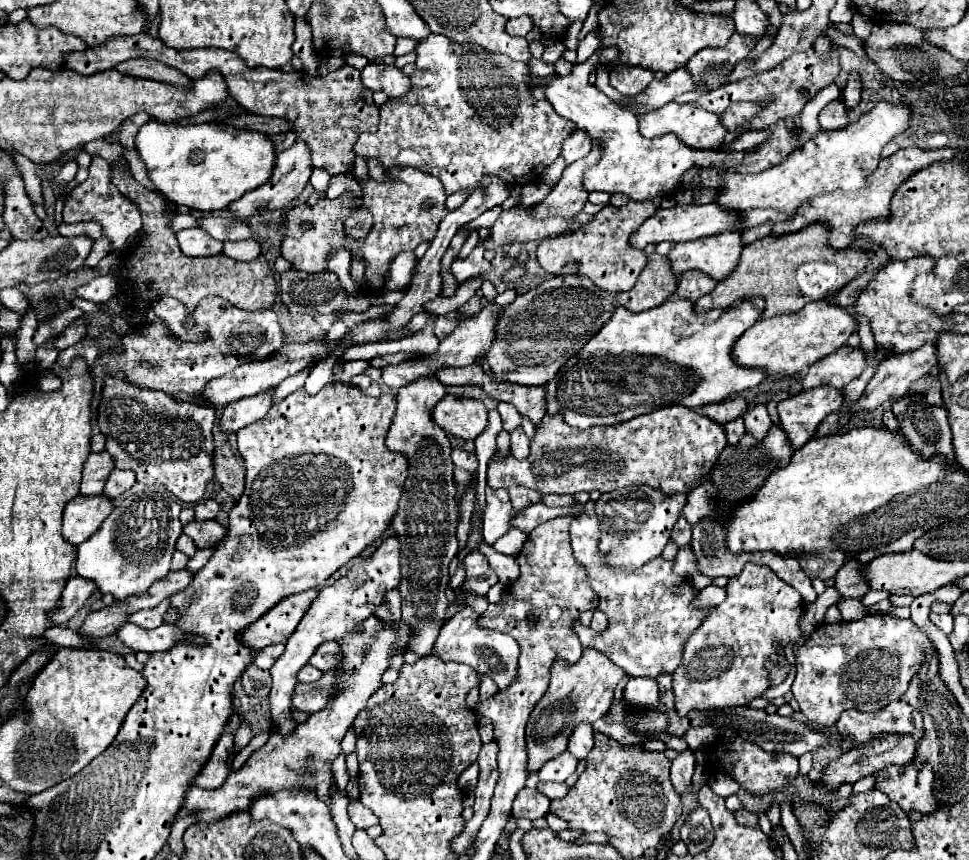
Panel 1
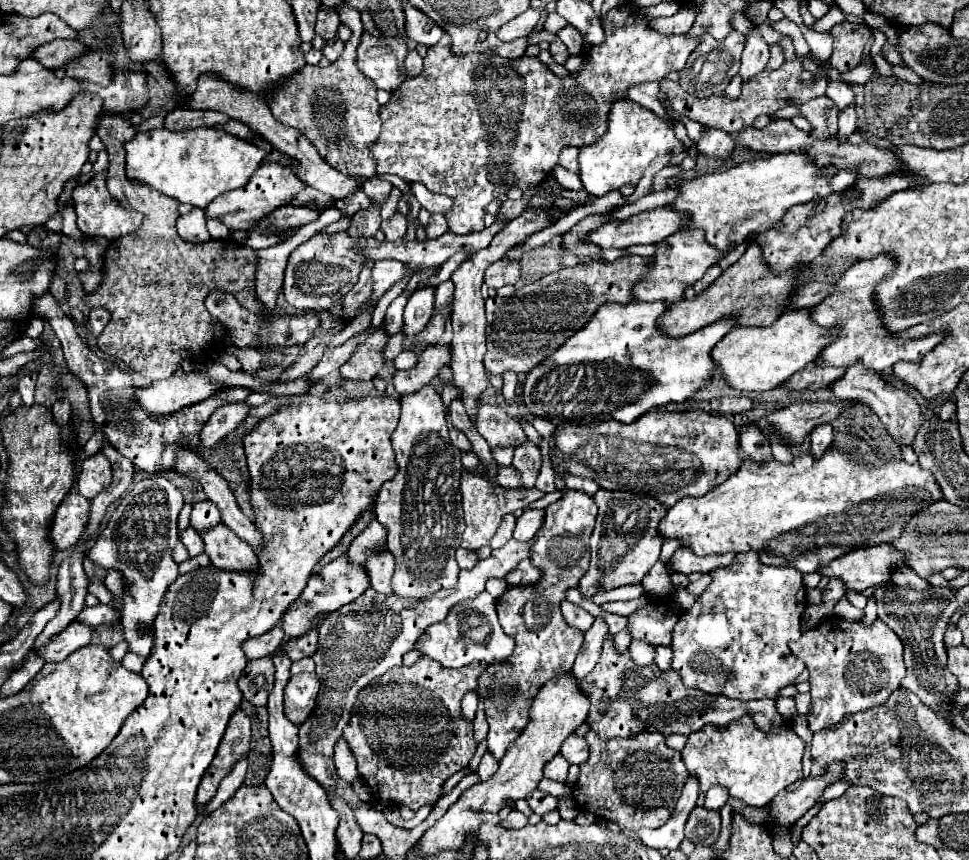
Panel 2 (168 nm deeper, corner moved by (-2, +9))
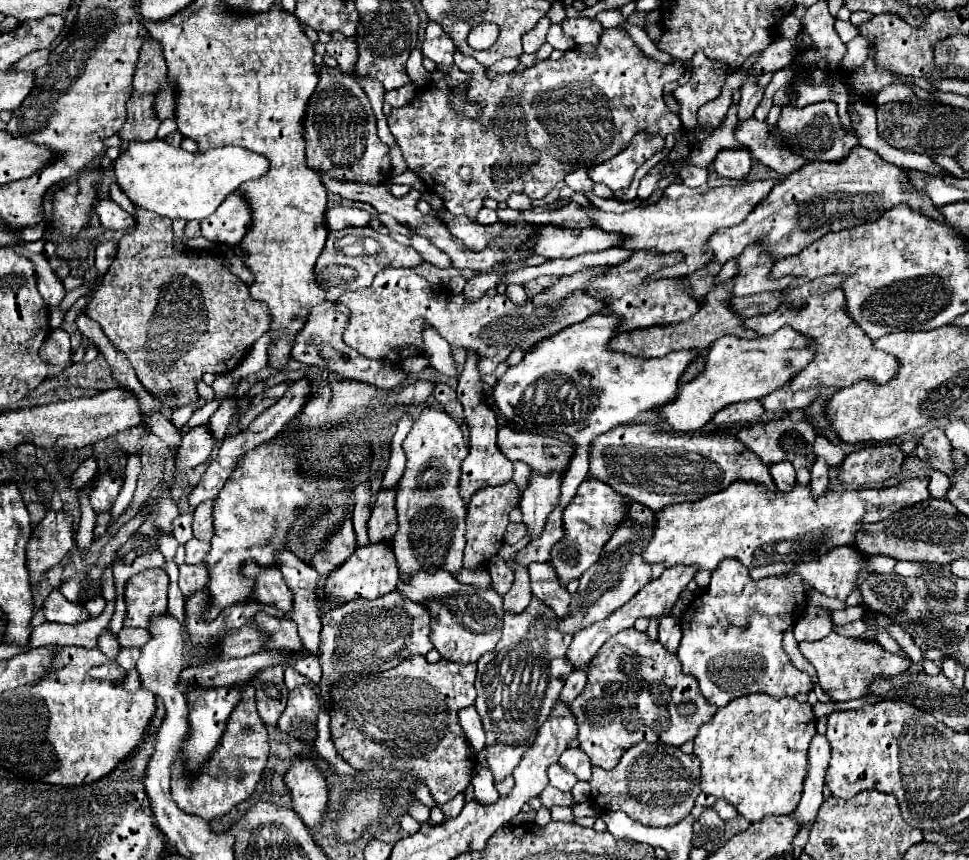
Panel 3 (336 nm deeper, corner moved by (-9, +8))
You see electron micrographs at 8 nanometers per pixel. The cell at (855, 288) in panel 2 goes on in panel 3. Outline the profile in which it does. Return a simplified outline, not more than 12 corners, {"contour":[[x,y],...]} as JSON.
{"contour":[[841,276],[787,288],[775,312],[745,326],[785,324],[817,342],[791,390],[885,384],[897,360],[877,352],[845,312]]}

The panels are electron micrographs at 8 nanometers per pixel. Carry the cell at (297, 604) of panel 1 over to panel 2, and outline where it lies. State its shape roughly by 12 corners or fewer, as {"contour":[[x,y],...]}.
{"contour":[[348,553],[308,579],[282,617],[286,637],[308,633],[318,615],[358,599],[370,587]]}

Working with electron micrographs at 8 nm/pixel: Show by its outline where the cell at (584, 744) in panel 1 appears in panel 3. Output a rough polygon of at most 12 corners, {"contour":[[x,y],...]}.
{"contour":[[567,748],[559,762],[579,780],[589,780],[591,760],[581,748]]}

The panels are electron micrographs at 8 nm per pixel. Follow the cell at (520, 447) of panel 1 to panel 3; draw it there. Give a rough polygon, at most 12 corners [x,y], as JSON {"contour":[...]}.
{"contour":[[531,470],[519,504],[531,538],[559,498],[561,476]]}

